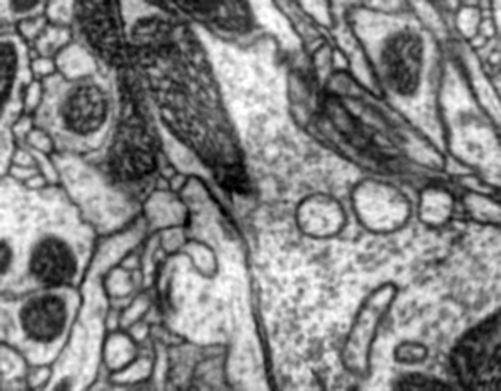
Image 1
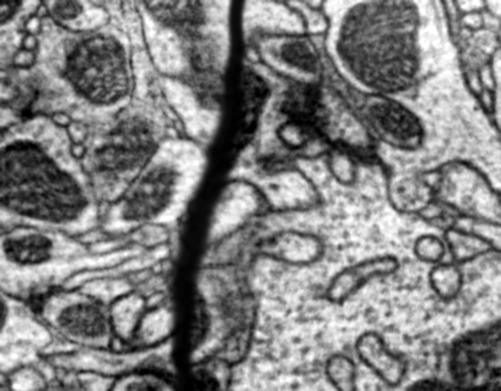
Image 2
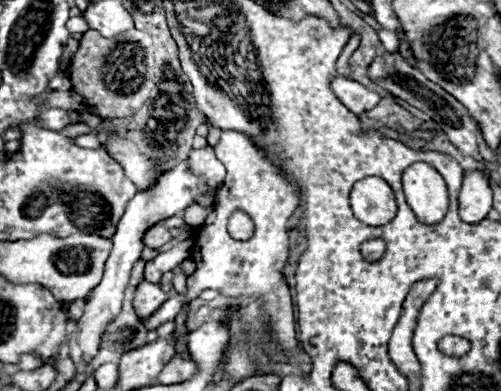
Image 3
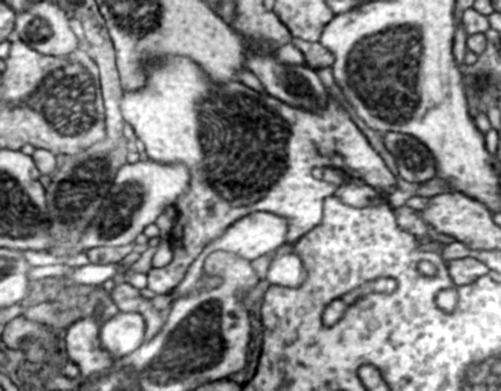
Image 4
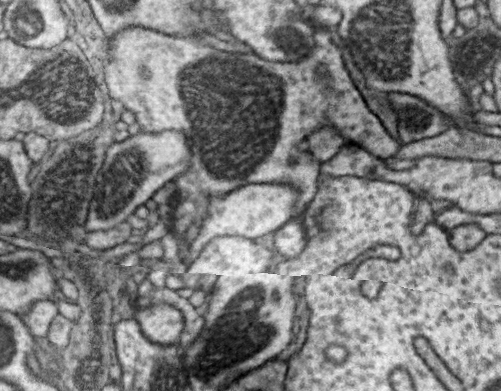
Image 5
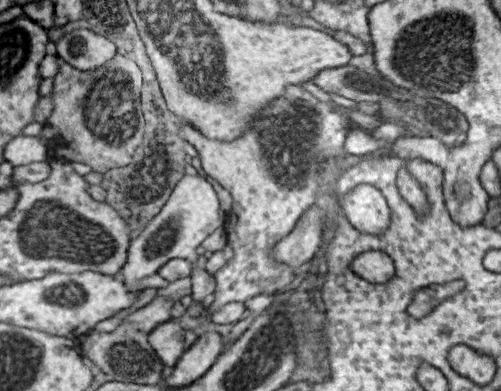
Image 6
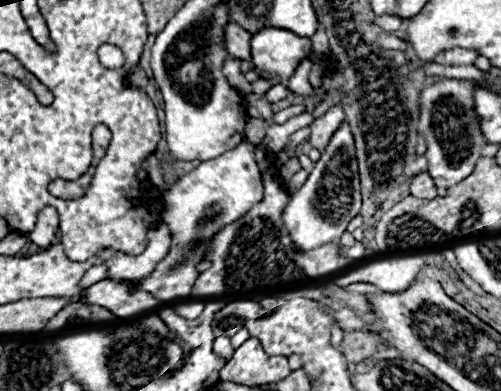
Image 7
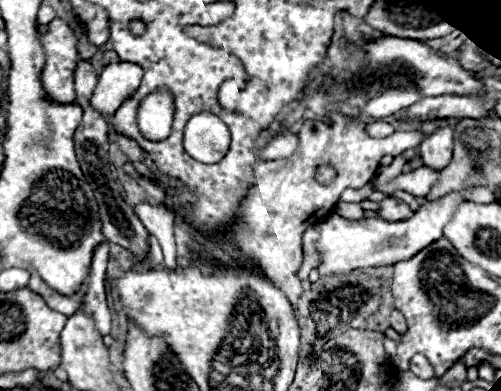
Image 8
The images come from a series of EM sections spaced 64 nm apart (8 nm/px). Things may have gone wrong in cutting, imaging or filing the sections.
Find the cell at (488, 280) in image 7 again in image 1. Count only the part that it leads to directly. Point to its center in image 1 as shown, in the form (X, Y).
(76, 62)

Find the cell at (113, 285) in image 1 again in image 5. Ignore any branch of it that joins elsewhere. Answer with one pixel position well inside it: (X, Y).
(108, 239)

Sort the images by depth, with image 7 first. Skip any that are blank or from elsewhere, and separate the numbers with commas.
7, 5, 4, 2, 6, 8, 3, 1

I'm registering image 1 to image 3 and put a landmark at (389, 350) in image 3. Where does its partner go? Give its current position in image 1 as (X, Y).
(343, 362)

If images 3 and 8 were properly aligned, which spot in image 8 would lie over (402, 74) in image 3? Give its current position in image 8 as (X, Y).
(110, 215)

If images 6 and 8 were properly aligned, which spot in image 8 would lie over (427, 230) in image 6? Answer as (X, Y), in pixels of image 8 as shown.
(169, 89)

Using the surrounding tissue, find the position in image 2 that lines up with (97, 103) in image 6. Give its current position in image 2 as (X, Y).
(84, 61)

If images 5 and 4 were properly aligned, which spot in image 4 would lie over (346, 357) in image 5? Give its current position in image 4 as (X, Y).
(294, 386)

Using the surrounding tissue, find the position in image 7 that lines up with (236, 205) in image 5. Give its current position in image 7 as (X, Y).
(235, 193)

